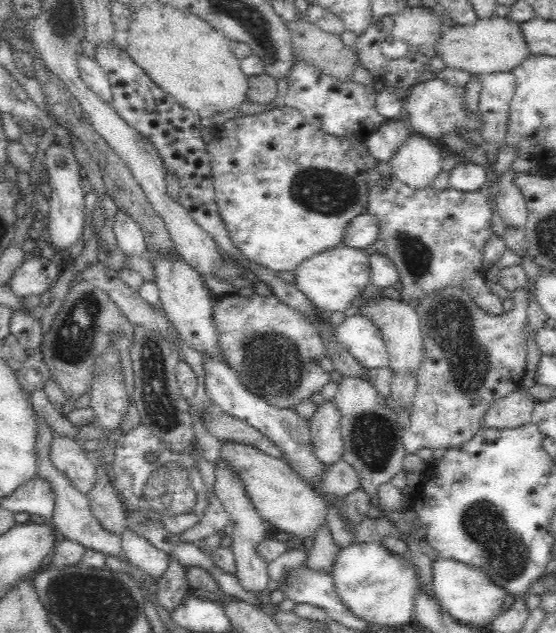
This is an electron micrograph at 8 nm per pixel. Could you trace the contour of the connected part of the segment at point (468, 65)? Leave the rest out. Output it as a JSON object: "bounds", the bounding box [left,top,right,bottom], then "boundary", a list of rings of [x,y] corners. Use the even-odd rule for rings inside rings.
{"bounds":[436,16,531,76],"boundary":[[[508,16],[477,19],[477,22],[470,25],[454,25],[445,29],[436,42],[436,54],[442,56],[447,67],[481,76],[509,74],[531,55],[523,38],[520,23],[509,19]]]}

